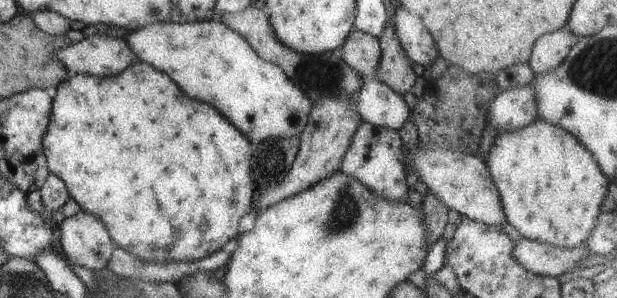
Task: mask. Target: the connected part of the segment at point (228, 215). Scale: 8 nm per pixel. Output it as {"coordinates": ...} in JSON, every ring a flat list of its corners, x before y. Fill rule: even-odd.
{"coordinates":[[137,60,131,66,128,66,126,70,113,76,94,77,86,74,71,74,69,80,62,82,56,92,57,94,54,96,52,111,49,117,48,129,44,134,42,142,42,152,44,152,48,169,50,170,50,173,54,173,62,180,62,182,64,182,70,198,74,199,76,203,78,203,81,211,88,212,88,214,94,214,94,216,98,216,98,218,104,222,104,225,110,234,110,239,117,245,117,247,130,252,130,254,136,256,136,258,140,258,140,260,144,260,145,262,170,262,170,260,193,262,215,254,223,248,227,241,230,241,233,238,238,238,238,234,241,234,240,230,238,230,238,226,240,226,240,219,252,211,252,197,254,196,253,192,255,191,255,184,251,178,251,157,253,154,254,144,250,142,250,140,248,140,242,132,238,132,238,130,236,130,236,126,234,126,232,122,228,122,228,120,226,120,226,118,222,116,222,114,220,114,214,106,208,106,208,104,202,104,202,102,190,100,188,96,184,96,184,94,182,94,182,90,180,90,180,88,178,88,178,86,172,81,172,78,168,77,168,74,160,72,160,70,157,70,154,66]]}

